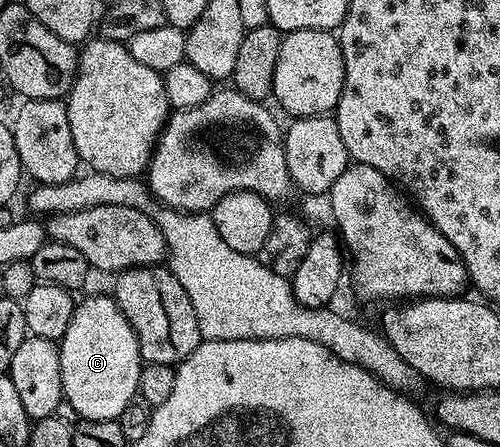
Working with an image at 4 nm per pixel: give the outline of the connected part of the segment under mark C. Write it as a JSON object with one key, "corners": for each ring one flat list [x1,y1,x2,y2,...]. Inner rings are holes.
{"corners":[[109,293,94,294,75,305,68,332,60,339,62,396,82,420,116,420,138,394,144,363,132,324]]}

